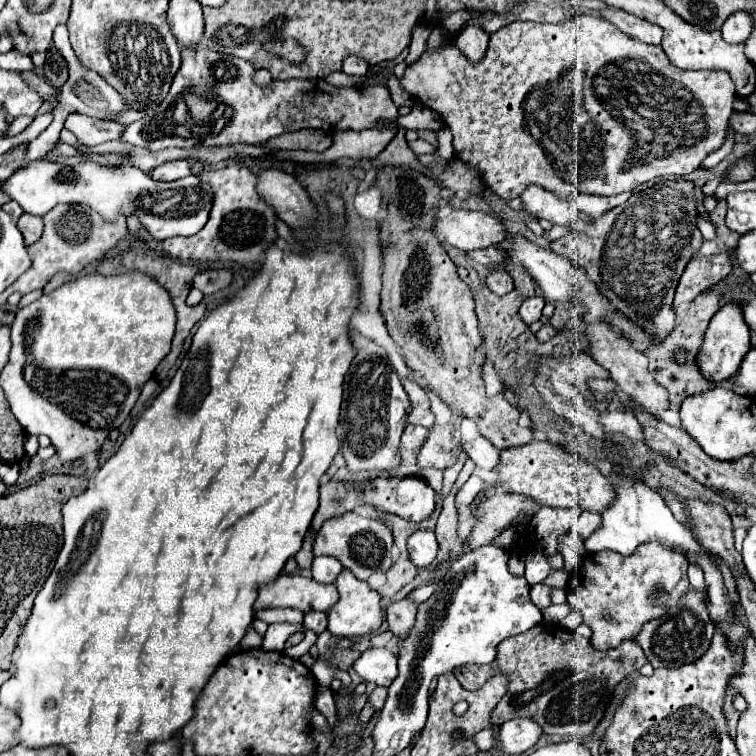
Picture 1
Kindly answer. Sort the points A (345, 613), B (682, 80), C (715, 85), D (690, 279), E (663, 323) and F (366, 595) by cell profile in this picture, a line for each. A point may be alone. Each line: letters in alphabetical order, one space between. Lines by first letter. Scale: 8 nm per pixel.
A F
B C
D
E

